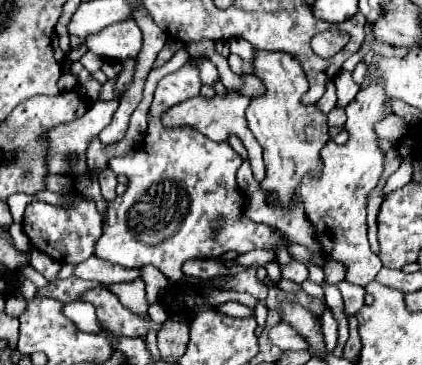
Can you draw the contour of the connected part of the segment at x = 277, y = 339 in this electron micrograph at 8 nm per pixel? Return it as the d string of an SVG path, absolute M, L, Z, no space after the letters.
M279 323L269 329L269 341L271 345L277 345L279 349L307 349L307 341L287 323Z

